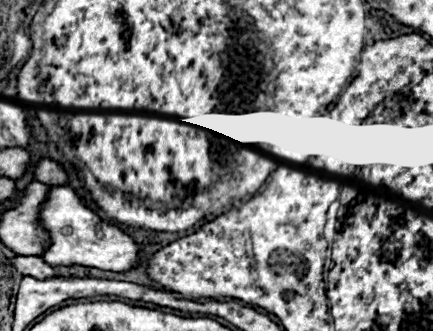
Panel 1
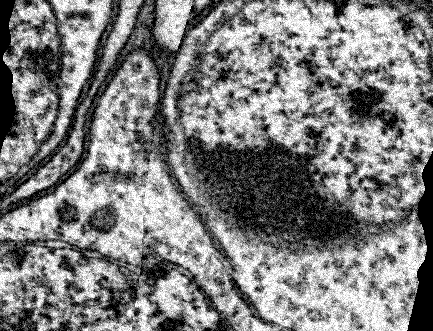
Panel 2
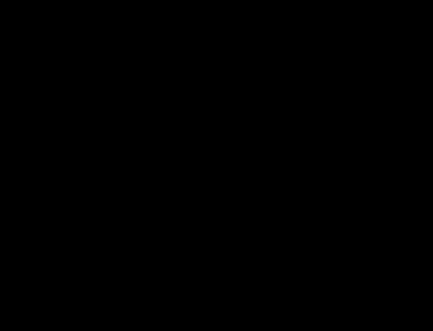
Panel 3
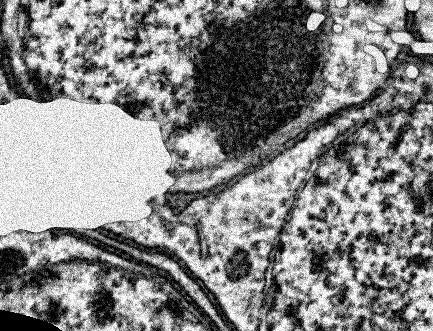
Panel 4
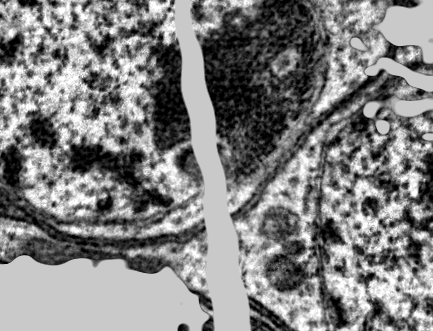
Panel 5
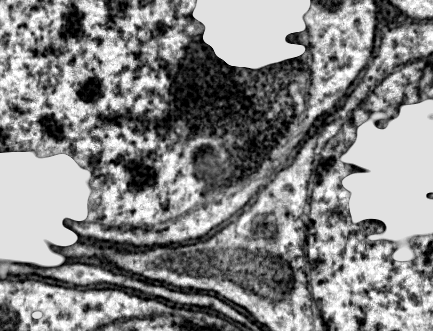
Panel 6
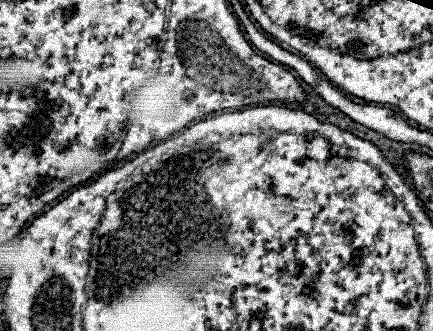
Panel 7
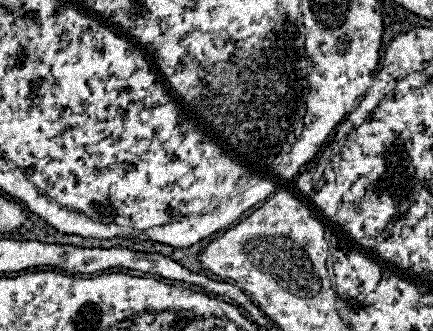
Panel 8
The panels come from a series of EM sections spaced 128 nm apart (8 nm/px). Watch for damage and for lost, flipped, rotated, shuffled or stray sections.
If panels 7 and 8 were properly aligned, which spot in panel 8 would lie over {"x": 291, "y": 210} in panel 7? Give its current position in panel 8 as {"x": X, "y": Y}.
{"x": 145, "y": 141}

